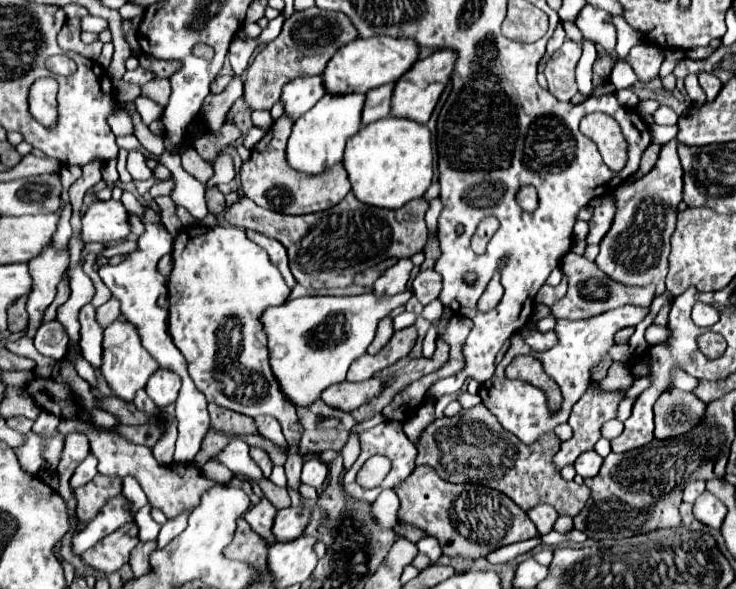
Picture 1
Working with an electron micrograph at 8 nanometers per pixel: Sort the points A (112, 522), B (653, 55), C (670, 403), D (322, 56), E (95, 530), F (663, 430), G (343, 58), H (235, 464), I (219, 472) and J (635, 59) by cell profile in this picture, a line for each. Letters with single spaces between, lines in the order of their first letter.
A E
B J
C F
D
G
H
I

